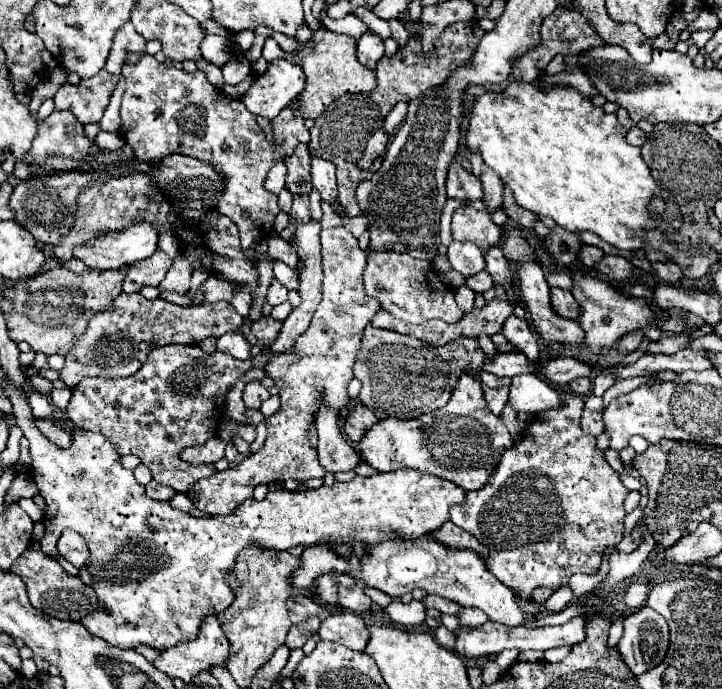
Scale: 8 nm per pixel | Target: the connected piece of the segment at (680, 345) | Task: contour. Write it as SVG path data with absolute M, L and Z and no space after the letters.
M663 334L663 338L659 342L651 342L647 354L673 354L677 350L683 350L689 346L689 336L673 336L673 334Z

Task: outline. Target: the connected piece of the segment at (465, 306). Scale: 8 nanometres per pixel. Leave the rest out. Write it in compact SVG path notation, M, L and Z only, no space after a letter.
M459 286L459 288L455 290L457 306L459 306L463 312L471 312L471 310L473 310L473 298L475 298L475 292L469 290L467 286Z

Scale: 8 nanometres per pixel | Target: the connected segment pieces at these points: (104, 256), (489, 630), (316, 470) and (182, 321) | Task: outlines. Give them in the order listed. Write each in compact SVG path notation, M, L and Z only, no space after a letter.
M147 222L129 224L119 232L103 232L87 244L75 248L75 258L79 258L89 268L109 270L131 266L137 260L151 256L157 250L157 232Z
M575 616L571 618L567 624L563 626L543 626L543 628L533 628L527 630L525 626L503 626L499 622L487 622L481 628L459 628L455 632L455 646L453 652L461 654L461 656L489 656L489 654L499 654L505 648L517 648L517 650L549 650L549 648L557 648L557 646L573 646L579 644L585 638L585 618L583 616Z
M343 226L339 228L329 228L329 230L321 230L321 246L323 246L323 298L317 306L317 312L313 314L313 320L307 328L307 332L303 336L299 336L299 340L295 340L295 344L289 348L289 352L281 352L277 356L271 356L267 360L267 364L263 366L265 374L269 374L269 378L275 382L275 386L279 388L279 398L281 398L281 406L279 412L275 412L271 418L267 418L267 438L263 448L245 458L237 468L231 470L223 470L219 474L213 474L209 478L203 478L199 482L193 484L193 488L187 492L187 496L193 500L195 508L199 508L205 514L231 514L241 502L245 502L247 498L251 498L253 488L257 484L271 484L271 482L283 482L283 480L297 480L297 482L305 482L311 478L323 478L325 470L321 468L319 460L317 460L317 450L315 446L309 442L307 436L307 426L311 426L315 422L315 412L319 410L319 400L325 400L325 404L333 410L343 410L349 404L349 394L347 394L347 384L353 378L353 364L355 364L355 356L361 344L361 336L363 336L363 328L371 322L371 316L379 310L377 300L369 298L363 290L363 270L365 270L365 252L359 248L357 238L347 232Z
M121 292L111 308L105 308L95 318L79 340L75 340L71 352L65 356L65 366L59 372L59 380L73 388L85 376L97 378L127 378L133 376L147 360L153 346L167 344L193 344L207 336L223 336L227 332L237 334L243 326L243 318L229 302L203 302L191 306L177 306L165 300L147 300L141 294Z

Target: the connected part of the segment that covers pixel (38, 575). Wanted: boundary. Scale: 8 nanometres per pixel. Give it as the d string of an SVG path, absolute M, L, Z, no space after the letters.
M27 548L17 560L15 564L7 570L7 572L13 572L13 574L19 574L21 580L25 582L27 586L27 592L29 592L29 602L33 608L37 610L43 610L45 614L51 614L59 620L79 620L83 618L85 614L93 612L95 610L95 602L97 602L97 596L93 592L93 588L85 586L77 576L71 576L67 574L61 564L53 558L49 558L47 554L43 554L41 550L35 552L31 548Z

